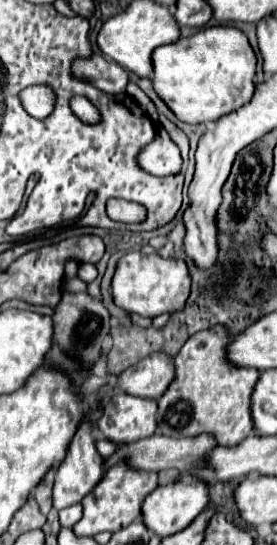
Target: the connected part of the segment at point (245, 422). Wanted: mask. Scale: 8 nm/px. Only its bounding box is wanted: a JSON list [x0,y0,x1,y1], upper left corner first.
[158,325,260,445]

